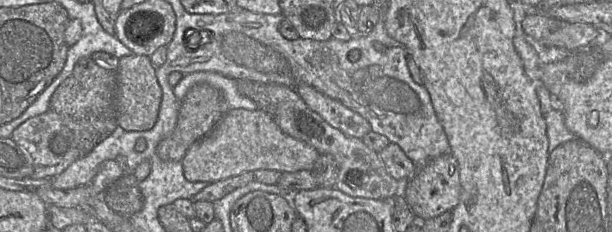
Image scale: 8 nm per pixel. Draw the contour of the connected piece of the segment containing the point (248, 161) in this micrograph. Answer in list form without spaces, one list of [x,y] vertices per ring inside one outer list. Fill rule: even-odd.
[[[233,109],[210,133],[193,143],[181,161],[184,177],[189,182],[214,183],[256,170],[312,171],[318,157],[315,148],[285,134],[267,111]]]

